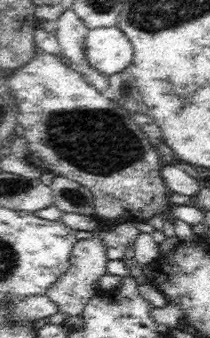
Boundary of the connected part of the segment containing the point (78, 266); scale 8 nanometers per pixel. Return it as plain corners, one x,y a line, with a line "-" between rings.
100,228
92,231
91,239
78,240
71,253
71,267
65,272
47,291
47,296
56,304
59,312
65,313
66,317
79,316
83,308
96,295
100,288
98,284
100,277
106,274
107,263
109,263
106,246
101,241
98,232

